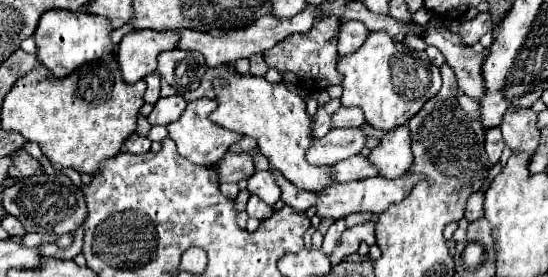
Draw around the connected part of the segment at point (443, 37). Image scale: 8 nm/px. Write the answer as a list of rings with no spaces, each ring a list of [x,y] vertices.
[[[416,25],[416,33],[424,33],[426,45],[434,45],[446,57],[446,63],[454,69],[458,87],[464,95],[472,99],[484,97],[484,77],[482,77],[482,63],[484,55],[474,53],[470,45],[464,45],[456,33],[450,33],[444,25]]]

